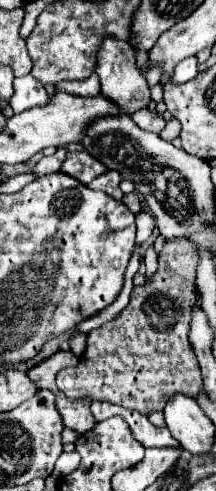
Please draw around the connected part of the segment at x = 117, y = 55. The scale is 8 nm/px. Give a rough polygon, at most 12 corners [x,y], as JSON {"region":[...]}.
{"region":[[108,37],[96,75],[122,113],[150,105],[134,49]]}

